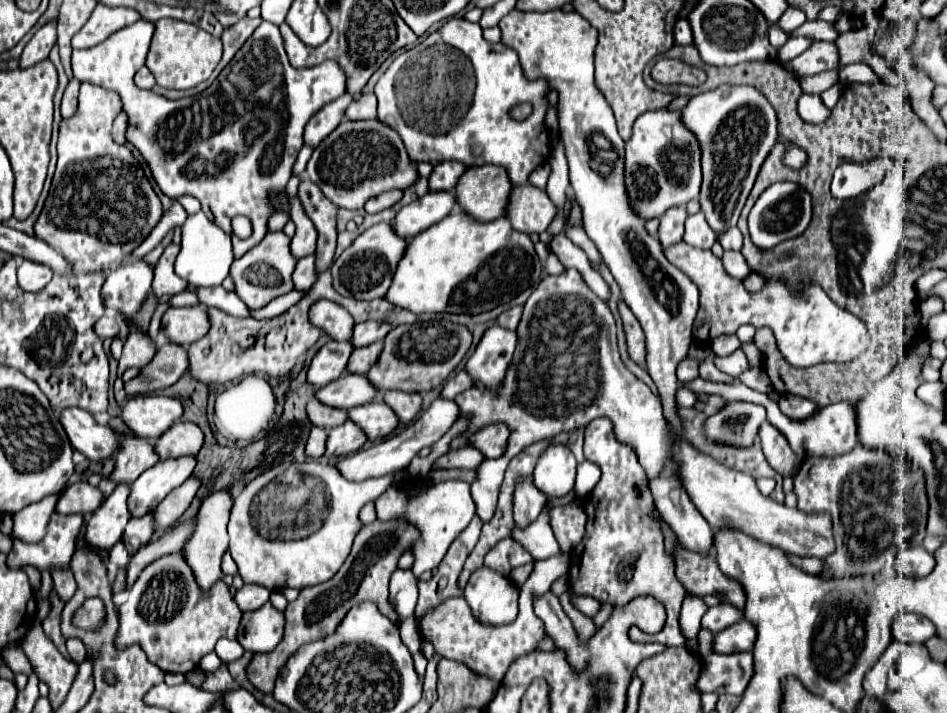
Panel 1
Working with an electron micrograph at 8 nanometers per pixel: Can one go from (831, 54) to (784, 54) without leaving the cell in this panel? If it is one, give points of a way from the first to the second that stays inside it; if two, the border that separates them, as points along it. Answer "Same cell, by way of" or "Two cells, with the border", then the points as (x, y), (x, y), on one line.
Two cells, with the border (783, 63), (792, 61), (800, 56), (800, 54), (803, 54), (810, 48), (811, 43), (815, 41)

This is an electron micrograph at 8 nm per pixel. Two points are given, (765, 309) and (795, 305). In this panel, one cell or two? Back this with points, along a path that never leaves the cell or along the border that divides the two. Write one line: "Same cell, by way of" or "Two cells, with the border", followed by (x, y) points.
Same cell, by way of (780, 305)

